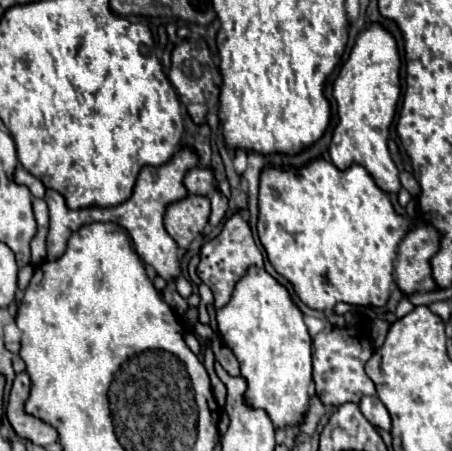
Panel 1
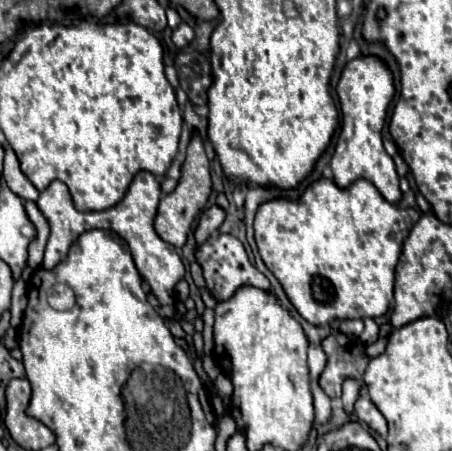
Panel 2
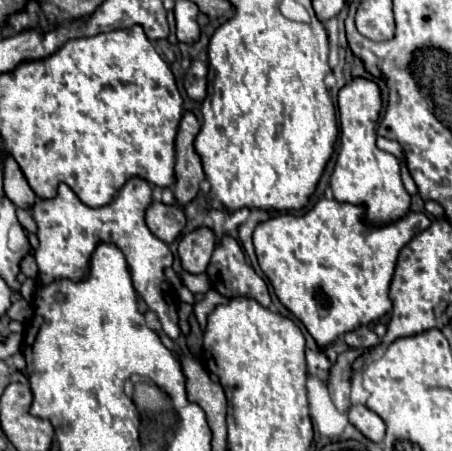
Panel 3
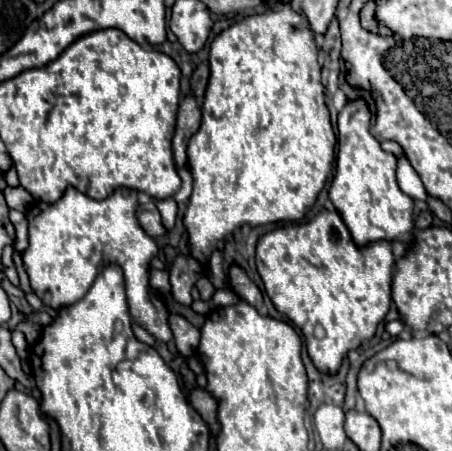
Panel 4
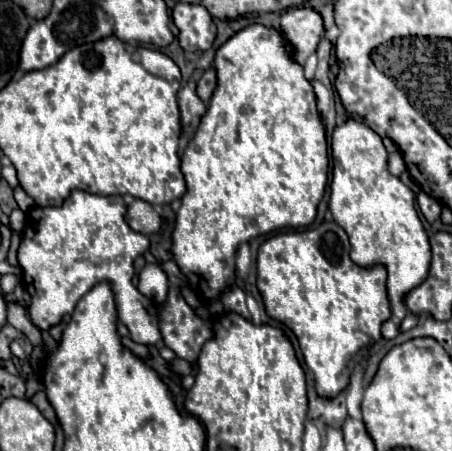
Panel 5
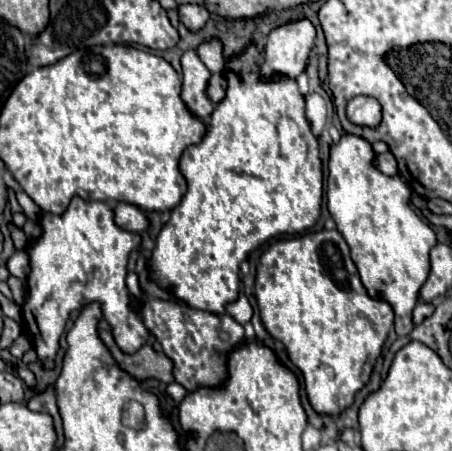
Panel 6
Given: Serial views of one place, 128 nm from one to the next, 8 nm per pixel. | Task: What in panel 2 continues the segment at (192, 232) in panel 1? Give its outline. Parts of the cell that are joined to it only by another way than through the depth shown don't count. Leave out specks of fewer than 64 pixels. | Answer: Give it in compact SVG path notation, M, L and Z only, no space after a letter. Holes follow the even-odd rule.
M198 132L192 134L188 146L186 146L186 158L182 162L182 168L180 168L180 178L178 178L178 186L172 194L166 194L162 196L160 200L160 206L158 206L158 212L156 212L156 220L154 220L154 228L156 228L156 234L166 240L168 244L172 246L184 246L190 230L192 230L192 222L194 222L194 216L200 212L200 208L206 206L206 200L210 196L210 188L212 188L212 182L210 182L210 160L206 156L206 150L204 150L204 144L202 144L202 138L198 136Z

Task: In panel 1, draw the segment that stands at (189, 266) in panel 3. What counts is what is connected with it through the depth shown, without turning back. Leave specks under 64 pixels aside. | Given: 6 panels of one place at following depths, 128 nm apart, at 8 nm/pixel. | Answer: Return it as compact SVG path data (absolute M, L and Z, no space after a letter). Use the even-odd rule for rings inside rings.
M216 190L212 196L210 196L210 202L212 202L212 212L210 212L210 218L208 218L208 224L210 226L216 226L224 216L226 216L226 210L228 210L228 200L220 194L220 190Z

